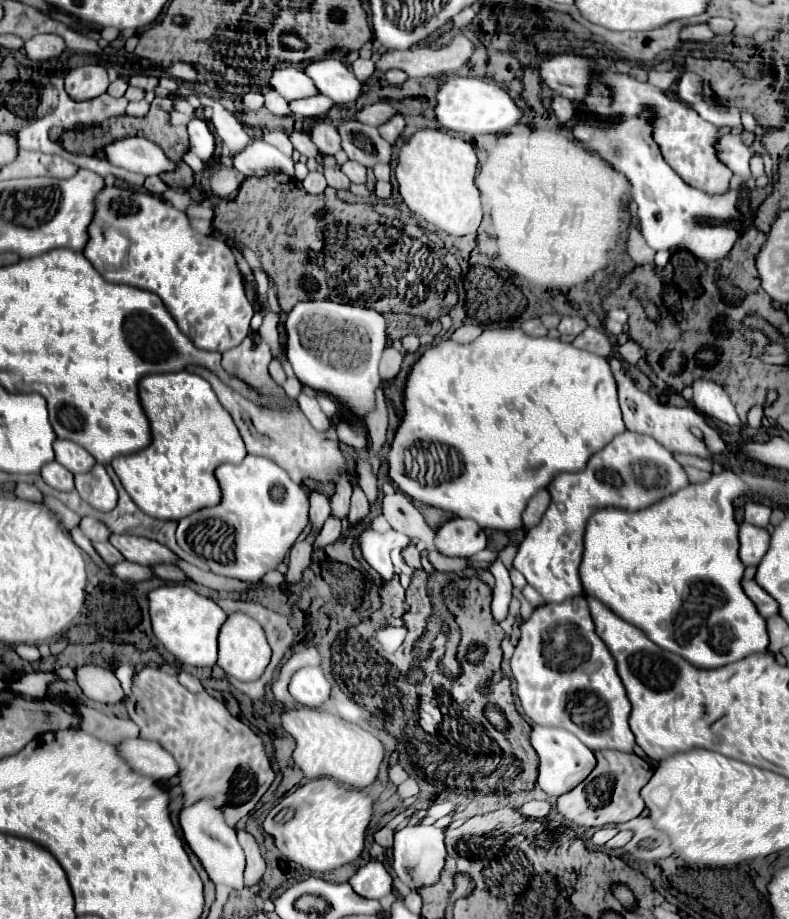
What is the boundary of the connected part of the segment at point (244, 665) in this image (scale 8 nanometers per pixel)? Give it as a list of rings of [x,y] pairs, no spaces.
[[[233,613],[227,617],[227,621],[223,623],[223,629],[219,631],[219,661],[217,665],[229,675],[229,677],[235,677],[239,681],[257,681],[263,671],[267,669],[271,661],[271,647],[265,639],[265,633],[263,633],[263,627],[243,615],[243,613]]]

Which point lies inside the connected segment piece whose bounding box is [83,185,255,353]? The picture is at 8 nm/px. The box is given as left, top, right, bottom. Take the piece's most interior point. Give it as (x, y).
(137, 240)

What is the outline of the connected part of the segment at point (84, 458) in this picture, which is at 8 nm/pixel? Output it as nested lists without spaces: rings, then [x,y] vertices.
[[[55,441],[55,461],[61,463],[65,469],[69,469],[73,475],[89,473],[95,467],[95,457],[87,453],[83,447],[71,443],[71,441]]]

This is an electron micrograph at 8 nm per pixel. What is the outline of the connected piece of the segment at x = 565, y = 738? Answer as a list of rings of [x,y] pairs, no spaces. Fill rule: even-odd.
[[[531,725],[531,745],[535,753],[539,755],[539,779],[537,785],[553,797],[559,797],[575,785],[579,785],[595,767],[595,757],[593,751],[583,747],[583,743],[577,741],[573,733],[567,733],[565,729],[559,727],[543,727],[543,725]]]

